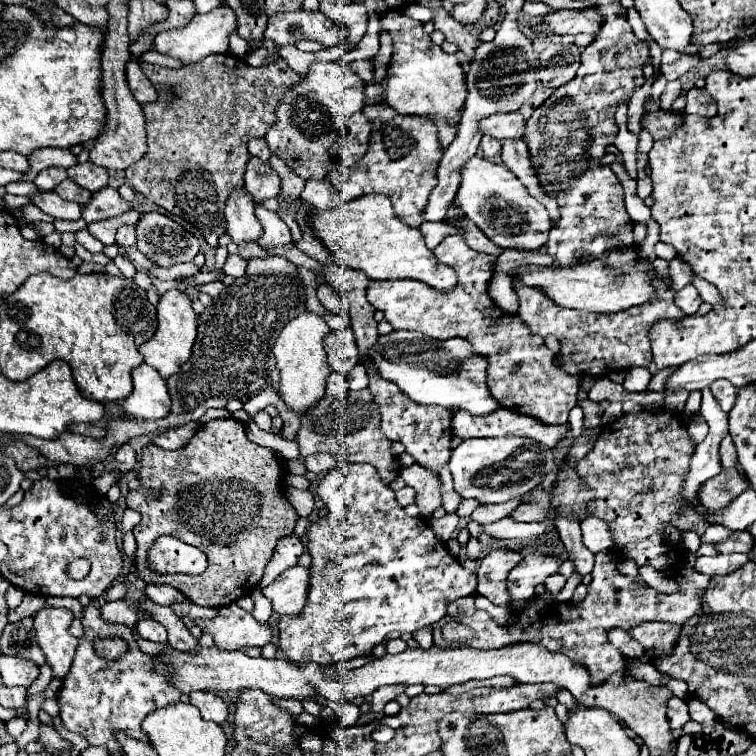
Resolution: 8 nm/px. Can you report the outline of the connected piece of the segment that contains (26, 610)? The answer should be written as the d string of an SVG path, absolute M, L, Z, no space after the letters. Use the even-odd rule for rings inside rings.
M26 594L24 600L22 600L22 604L20 604L18 608L14 608L14 610L8 612L8 620L10 620L10 622L18 622L18 620L22 620L22 618L26 618L26 616L34 616L44 604L46 604L46 600L44 600L42 596Z

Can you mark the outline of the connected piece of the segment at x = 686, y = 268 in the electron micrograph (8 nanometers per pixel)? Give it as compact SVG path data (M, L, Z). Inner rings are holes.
M674 258L670 262L670 280L672 280L672 290L680 290L682 286L692 282L692 268L688 262L684 262L682 258Z

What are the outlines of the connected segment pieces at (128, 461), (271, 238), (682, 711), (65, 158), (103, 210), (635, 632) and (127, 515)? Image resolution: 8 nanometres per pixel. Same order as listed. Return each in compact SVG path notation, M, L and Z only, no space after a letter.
M124 444L116 450L114 462L116 462L116 472L130 472L136 464L136 452L132 450L132 446Z
M258 206L256 208L256 218L264 228L264 236L258 240L258 244L262 248L266 248L266 246L282 246L282 244L292 242L290 228L280 220L280 216L276 212L270 212L264 206Z
M670 698L668 700L668 722L670 722L670 728L672 728L672 736L674 736L674 752L676 752L676 744L682 736L682 728L684 724L690 720L688 716L688 704L680 698Z
M40 148L28 156L30 170L24 174L23 181L33 181L40 170L60 166L70 168L76 164L76 156L64 148Z
M102 188L92 194L92 198L82 204L82 218L86 222L98 222L98 220L108 220L114 216L120 216L132 208L130 202L126 202L116 188Z
M642 622L628 632L632 638L636 638L644 648L648 648L648 656L656 658L660 654L670 654L678 636L680 626L670 622Z
M124 510L124 514L122 514L122 520L120 520L120 528L122 528L122 532L126 534L126 532L130 532L134 526L138 526L138 522L140 522L140 516L134 512L134 510Z

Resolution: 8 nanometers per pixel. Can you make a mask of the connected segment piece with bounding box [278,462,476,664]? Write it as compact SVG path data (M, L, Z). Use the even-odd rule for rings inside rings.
M342 462L334 466L320 480L316 492L330 512L326 518L318 518L308 530L308 552L312 556L312 564L308 568L310 586L306 606L298 616L282 616L278 624L280 650L286 654L286 658L294 662L338 664L368 656L372 648L390 632L412 634L422 626L434 624L446 616L446 606L450 602L476 592L476 574L466 570L458 558L446 550L446 546L432 534L424 520L406 516L394 498L394 490L380 480L378 472L370 464ZM406 532L418 532L418 542L412 538L412 542L408 542L408 550L400 558L396 558L396 554L388 554L392 552L388 550L390 546L386 546L384 552L382 544L388 544L390 536L404 536Z

